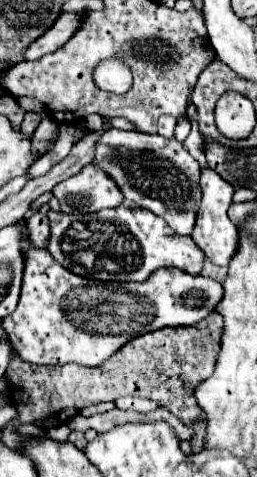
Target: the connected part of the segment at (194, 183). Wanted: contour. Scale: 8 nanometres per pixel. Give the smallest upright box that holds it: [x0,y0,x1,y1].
[94,129,202,235]

